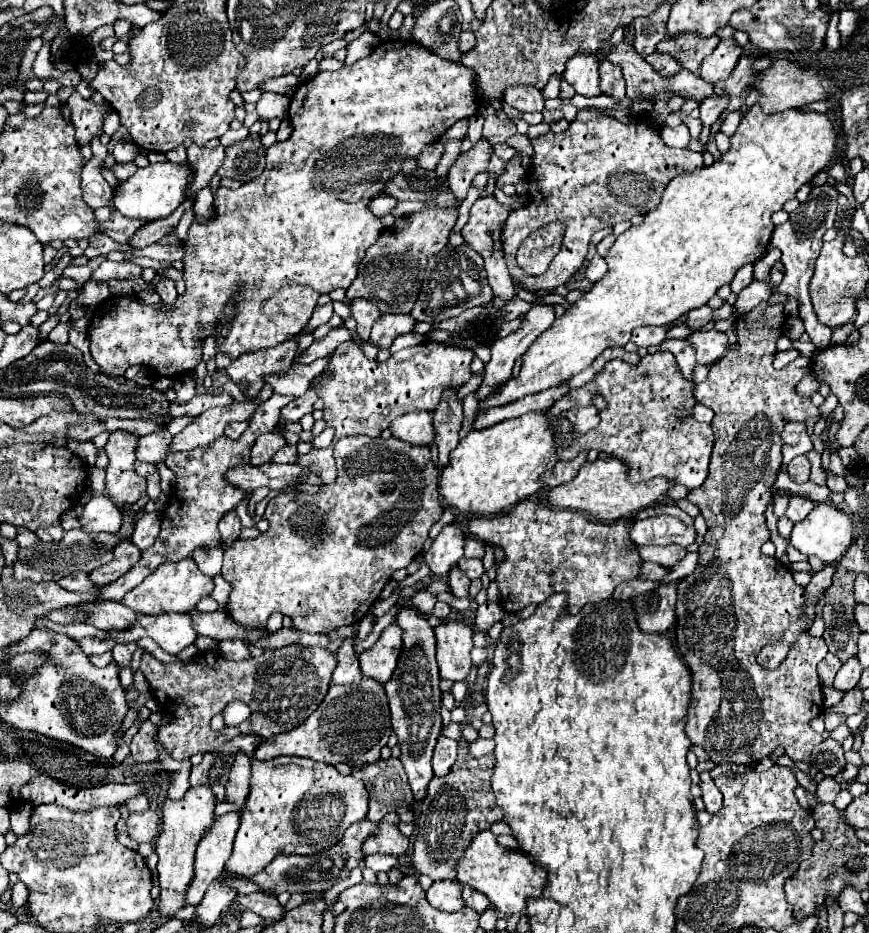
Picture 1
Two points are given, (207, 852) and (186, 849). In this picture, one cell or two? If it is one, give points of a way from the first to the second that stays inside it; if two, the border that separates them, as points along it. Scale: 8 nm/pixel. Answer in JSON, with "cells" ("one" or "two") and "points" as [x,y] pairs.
{"cells":"two","points":[[188,890],[195,876],[194,864],[198,844],[200,843],[201,837],[204,835],[206,828],[212,825],[213,819],[215,817]]}

